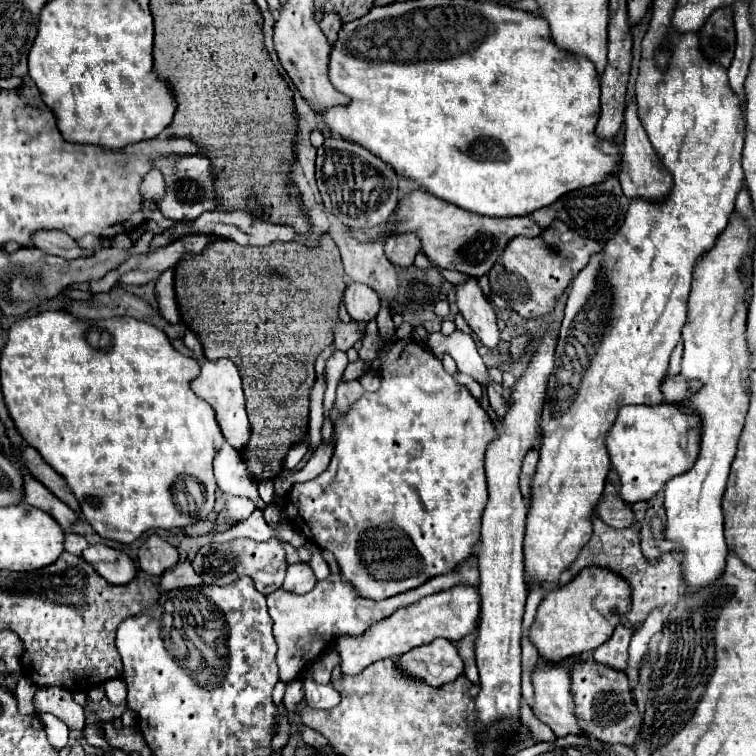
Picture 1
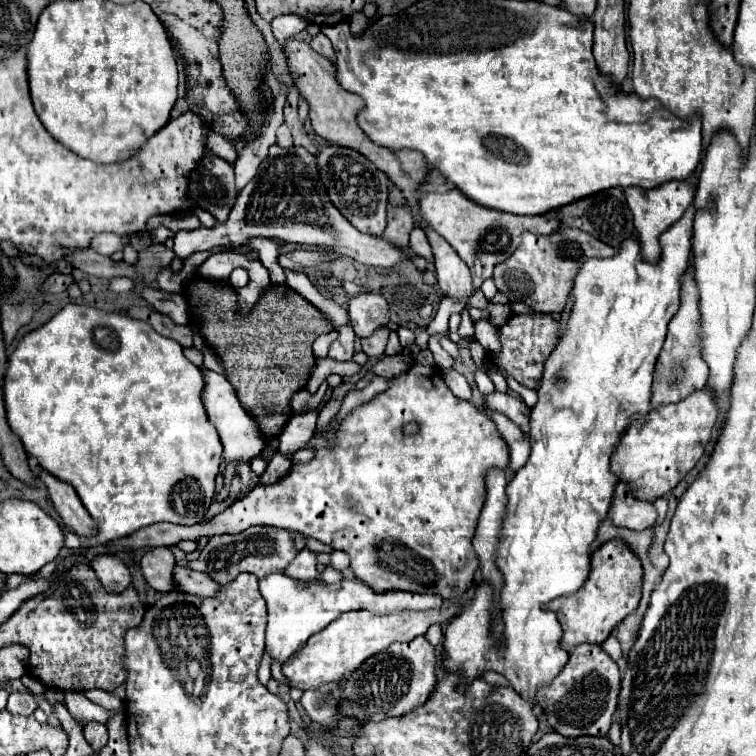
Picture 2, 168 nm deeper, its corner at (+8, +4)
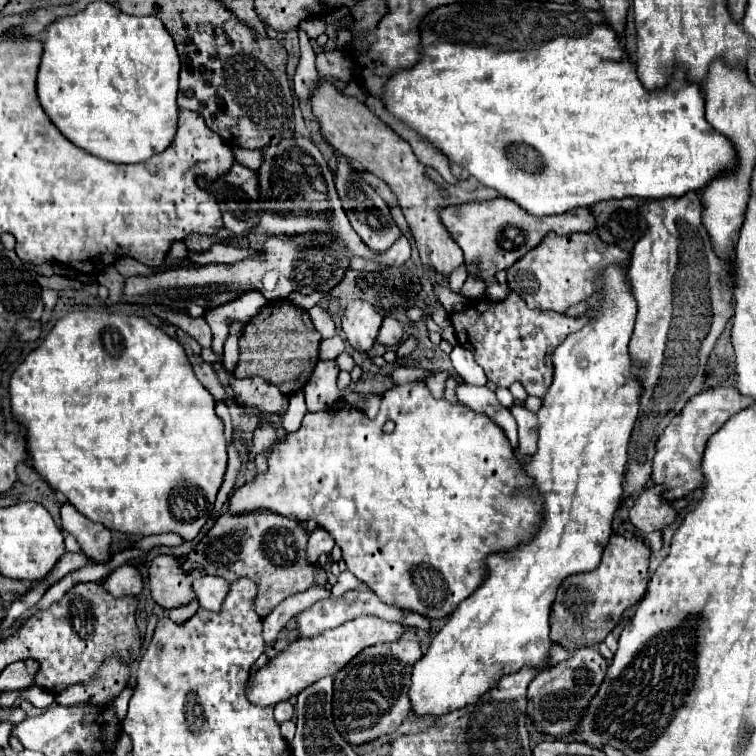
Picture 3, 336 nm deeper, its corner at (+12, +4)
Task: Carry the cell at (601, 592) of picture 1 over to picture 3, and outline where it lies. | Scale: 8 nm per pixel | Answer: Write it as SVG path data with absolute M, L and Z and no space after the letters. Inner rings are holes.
M612 534L596 570L572 574L560 584L550 612L550 640L574 652L580 646L596 646L620 622L622 614L648 592L650 548L642 538Z

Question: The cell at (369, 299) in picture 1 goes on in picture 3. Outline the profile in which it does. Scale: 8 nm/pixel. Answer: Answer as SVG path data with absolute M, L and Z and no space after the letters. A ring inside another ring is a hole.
M352 300L342 312L342 330L356 352L368 352L376 344L382 316L364 300Z

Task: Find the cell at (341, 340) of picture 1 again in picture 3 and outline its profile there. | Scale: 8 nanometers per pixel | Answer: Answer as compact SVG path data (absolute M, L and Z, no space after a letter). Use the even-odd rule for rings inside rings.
M386 318L382 322L382 328L380 328L380 334L378 334L378 344L384 344L384 346L398 346L402 342L402 336L404 336L404 330L402 330L402 324L394 318Z

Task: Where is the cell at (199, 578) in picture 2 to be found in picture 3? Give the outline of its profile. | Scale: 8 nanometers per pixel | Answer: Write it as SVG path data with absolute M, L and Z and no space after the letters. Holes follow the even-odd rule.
M200 576L198 580L194 580L194 592L198 596L200 606L212 612L220 612L224 598L228 596L228 590L230 582L218 576Z

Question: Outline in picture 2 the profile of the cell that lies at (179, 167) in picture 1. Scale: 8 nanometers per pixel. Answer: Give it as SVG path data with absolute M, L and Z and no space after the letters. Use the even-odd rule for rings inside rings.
M204 156L188 178L188 198L218 222L228 218L238 192L234 188L234 168L218 158Z

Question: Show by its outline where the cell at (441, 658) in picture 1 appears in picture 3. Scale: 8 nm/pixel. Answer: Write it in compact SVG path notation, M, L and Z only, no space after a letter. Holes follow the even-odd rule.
M400 638L362 650L334 676L332 716L348 744L360 746L374 742L380 736L392 734L406 720L410 714L410 674L420 658L418 642L414 638Z

